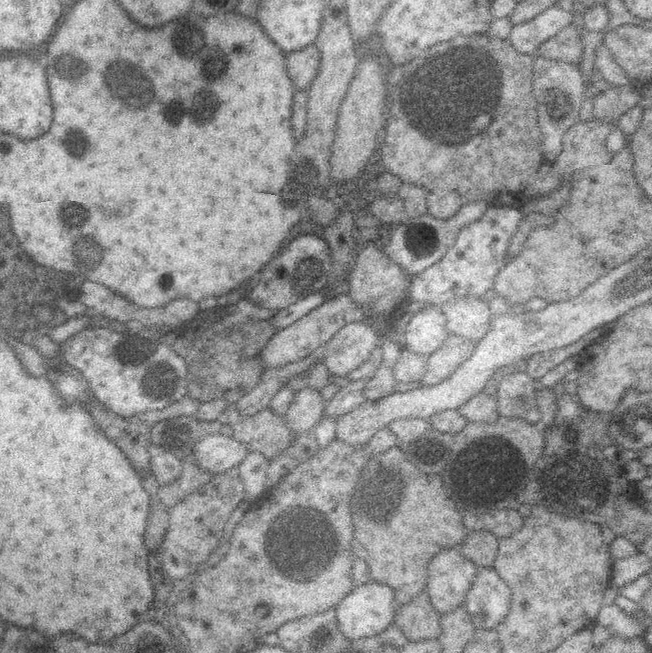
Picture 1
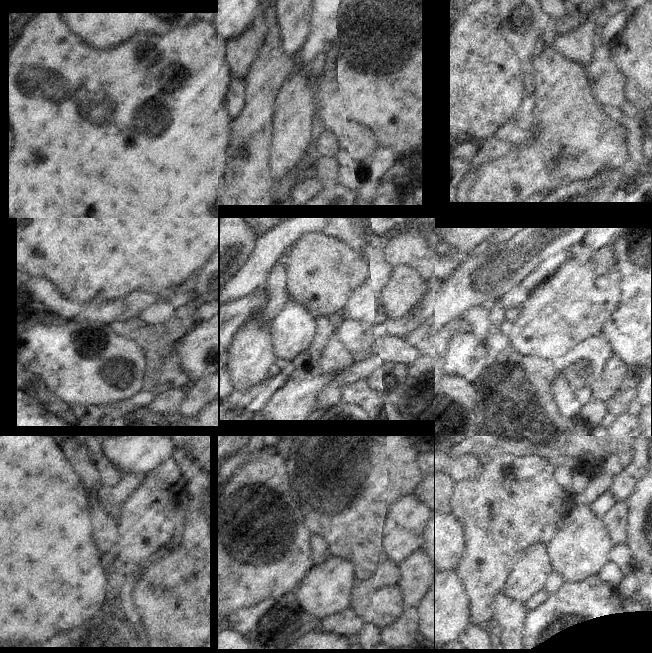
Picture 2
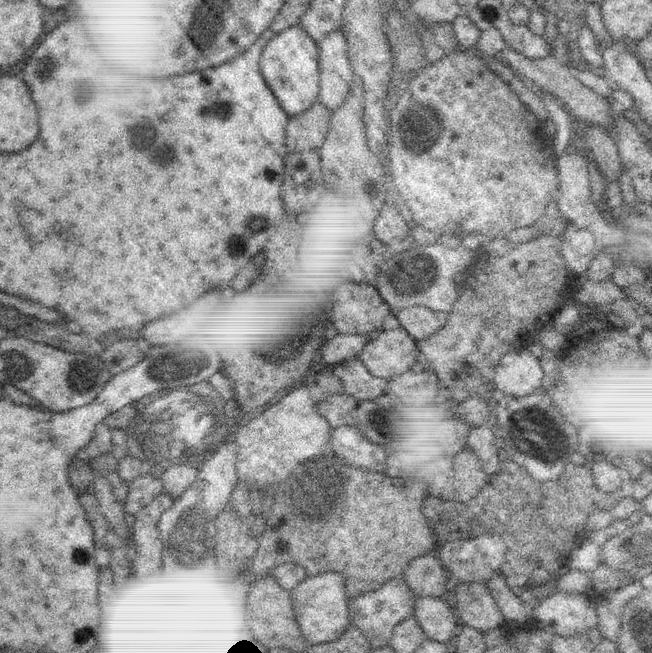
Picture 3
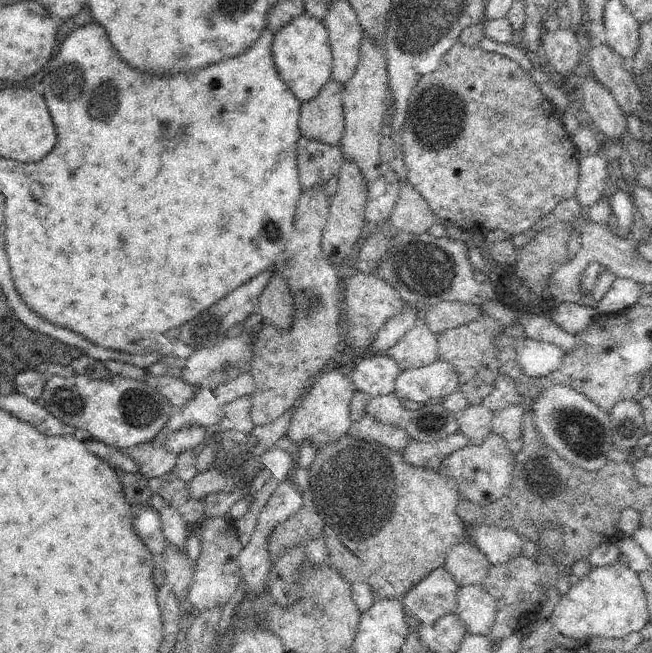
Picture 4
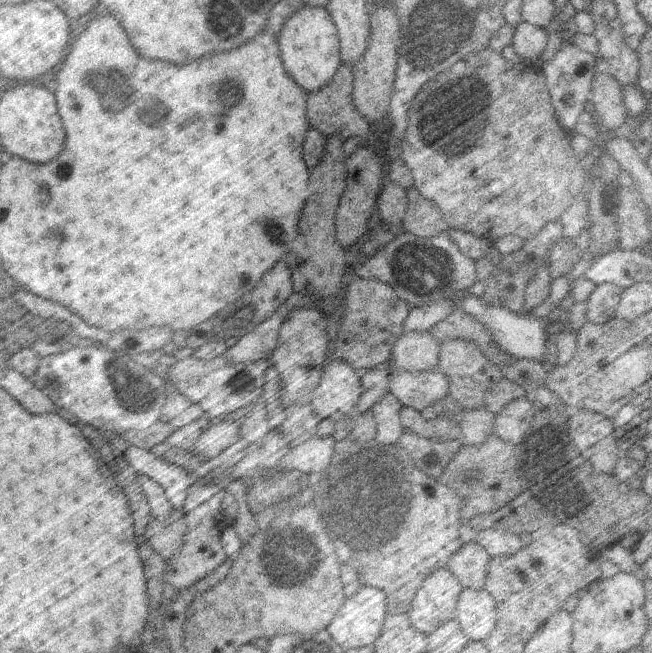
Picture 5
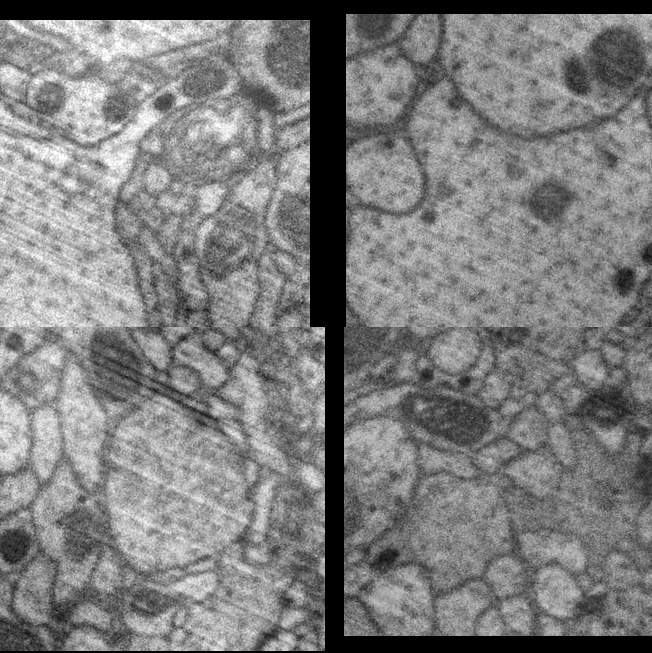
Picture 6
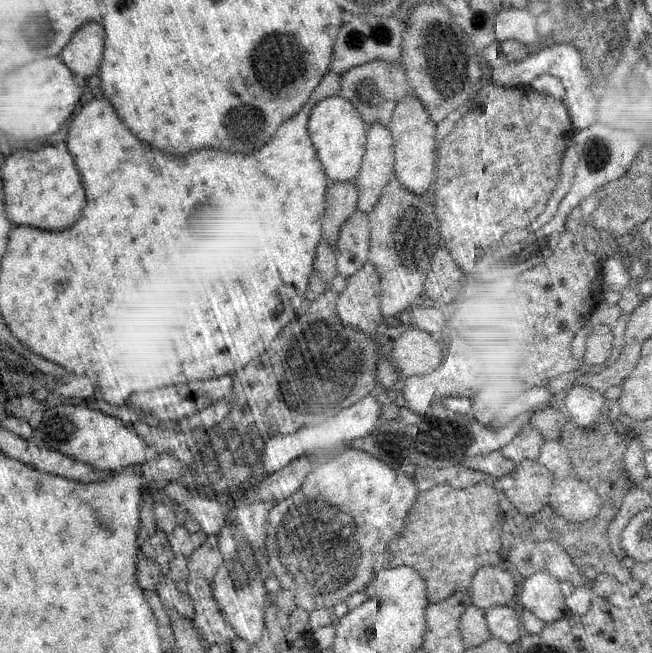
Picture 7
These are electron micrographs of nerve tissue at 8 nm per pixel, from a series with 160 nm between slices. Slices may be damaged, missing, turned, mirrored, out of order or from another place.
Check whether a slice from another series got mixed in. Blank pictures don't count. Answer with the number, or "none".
none

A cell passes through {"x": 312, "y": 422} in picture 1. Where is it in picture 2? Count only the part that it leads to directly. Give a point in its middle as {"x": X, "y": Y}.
{"x": 251, "y": 353}

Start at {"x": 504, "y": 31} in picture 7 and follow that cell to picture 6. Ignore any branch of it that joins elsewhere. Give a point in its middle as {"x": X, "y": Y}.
{"x": 191, "y": 352}

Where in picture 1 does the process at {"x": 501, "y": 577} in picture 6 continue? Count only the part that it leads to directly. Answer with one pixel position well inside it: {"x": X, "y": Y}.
{"x": 481, "y": 547}

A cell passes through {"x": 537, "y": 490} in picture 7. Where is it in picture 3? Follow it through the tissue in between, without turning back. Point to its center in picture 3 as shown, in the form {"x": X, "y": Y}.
{"x": 460, "y": 479}

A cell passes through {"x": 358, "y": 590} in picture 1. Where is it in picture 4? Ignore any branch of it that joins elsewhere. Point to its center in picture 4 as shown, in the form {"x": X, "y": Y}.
{"x": 384, "y": 630}

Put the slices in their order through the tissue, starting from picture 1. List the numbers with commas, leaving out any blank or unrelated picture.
1, 2, 5, 4, 3, 6, 7

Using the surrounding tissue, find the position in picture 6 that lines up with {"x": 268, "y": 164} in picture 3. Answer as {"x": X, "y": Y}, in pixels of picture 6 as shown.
{"x": 647, "y": 195}

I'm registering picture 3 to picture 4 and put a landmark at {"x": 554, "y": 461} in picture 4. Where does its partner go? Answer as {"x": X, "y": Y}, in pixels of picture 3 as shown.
{"x": 513, "y": 470}

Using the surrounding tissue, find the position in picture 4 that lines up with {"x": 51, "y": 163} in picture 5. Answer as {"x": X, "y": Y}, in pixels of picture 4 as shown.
{"x": 40, "y": 152}

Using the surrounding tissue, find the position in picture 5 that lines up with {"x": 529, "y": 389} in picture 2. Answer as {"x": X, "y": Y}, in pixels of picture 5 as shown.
{"x": 572, "y": 445}

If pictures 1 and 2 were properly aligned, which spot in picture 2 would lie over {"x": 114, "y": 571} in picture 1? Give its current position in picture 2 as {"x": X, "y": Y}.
{"x": 60, "y": 560}

